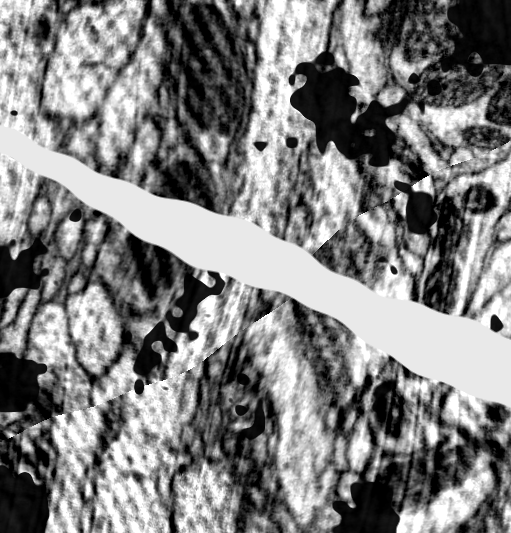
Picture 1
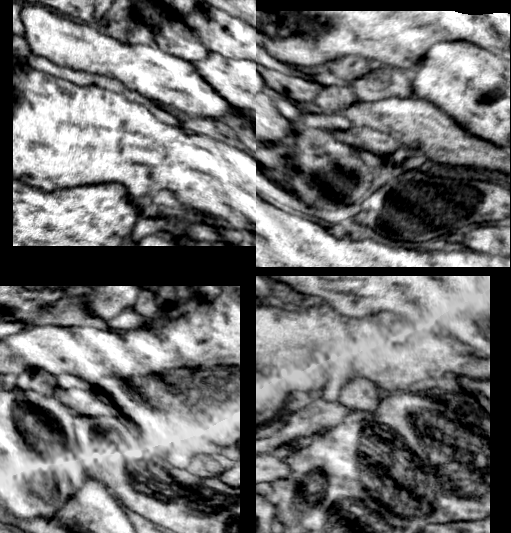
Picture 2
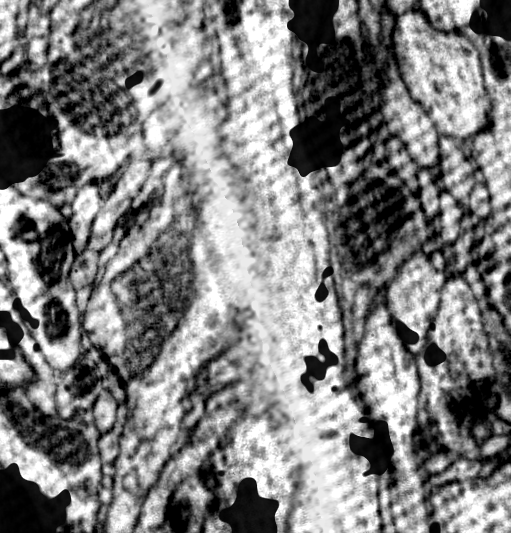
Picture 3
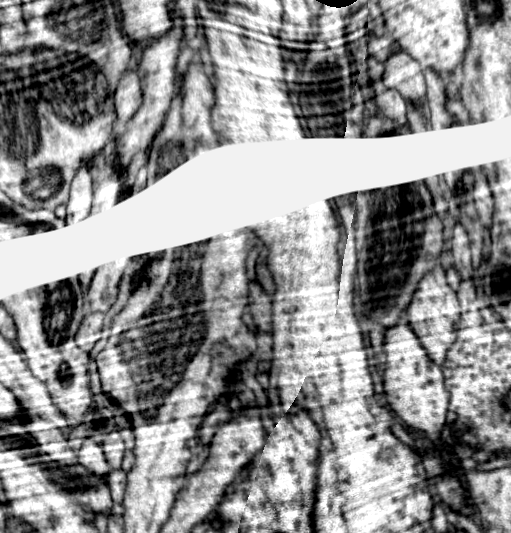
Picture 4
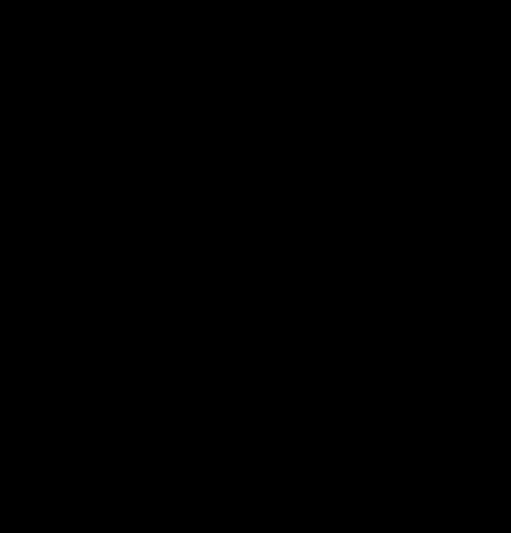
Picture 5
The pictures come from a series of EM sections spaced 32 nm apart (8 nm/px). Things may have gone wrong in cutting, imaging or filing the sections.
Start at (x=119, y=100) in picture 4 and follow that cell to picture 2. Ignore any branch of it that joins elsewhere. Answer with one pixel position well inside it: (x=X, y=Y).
(x=360, y=393)

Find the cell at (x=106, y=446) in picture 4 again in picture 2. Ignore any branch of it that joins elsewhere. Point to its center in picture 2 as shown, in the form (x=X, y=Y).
(x=80, y=400)

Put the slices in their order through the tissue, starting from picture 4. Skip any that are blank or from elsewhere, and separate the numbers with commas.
4, 3, 1, 2

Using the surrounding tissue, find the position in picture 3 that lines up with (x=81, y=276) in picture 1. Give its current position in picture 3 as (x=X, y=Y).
(x=433, y=254)

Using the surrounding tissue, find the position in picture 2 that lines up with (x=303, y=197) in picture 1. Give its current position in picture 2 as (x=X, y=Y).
(x=279, y=298)

